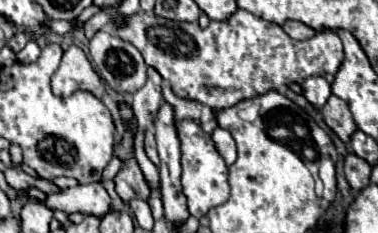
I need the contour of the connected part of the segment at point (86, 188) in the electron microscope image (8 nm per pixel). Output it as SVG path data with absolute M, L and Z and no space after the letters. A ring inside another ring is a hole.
M101 183L75 185L69 189L61 189L57 193L49 193L45 201L39 201L35 197L27 197L27 201L43 203L49 209L59 209L65 213L79 211L83 215L95 215L95 217L103 217L111 211L111 197L107 195Z

